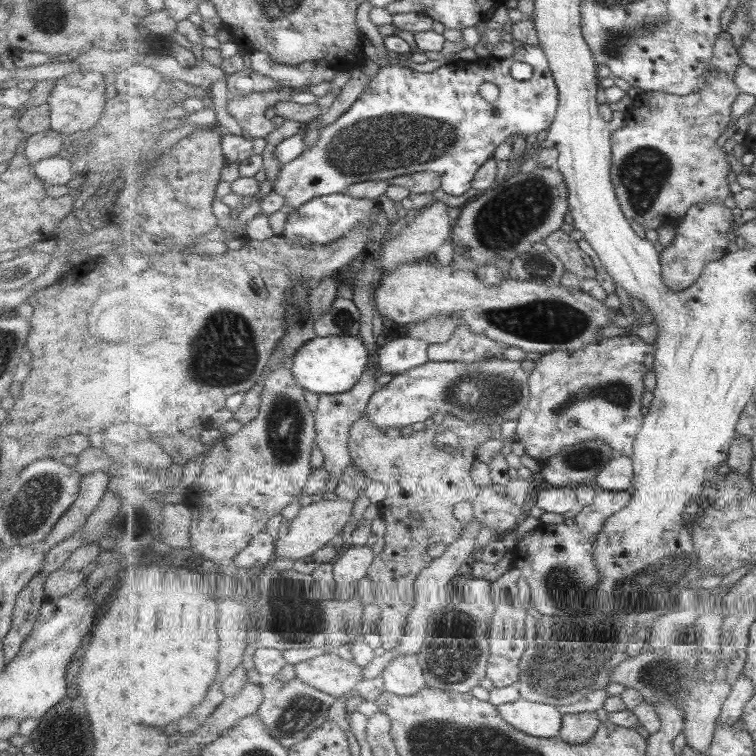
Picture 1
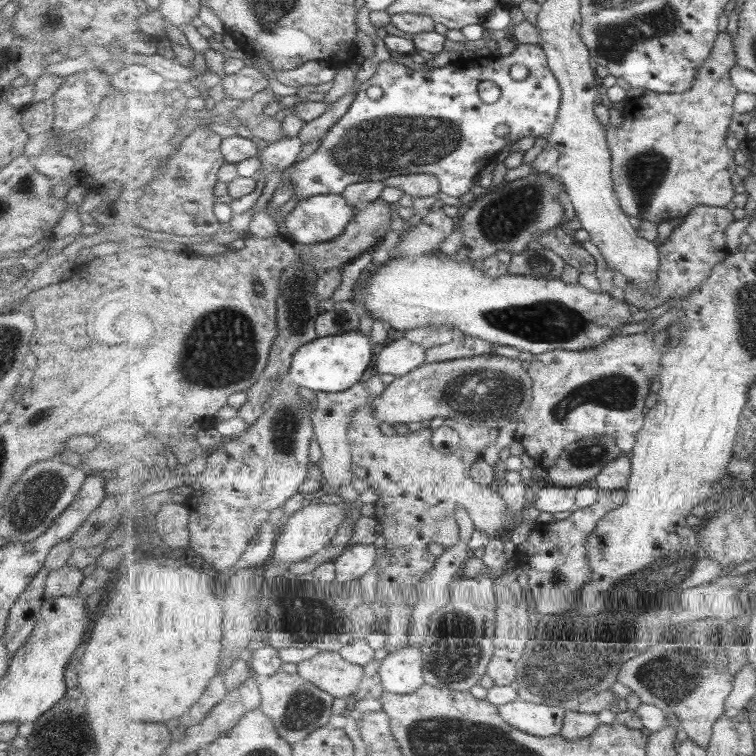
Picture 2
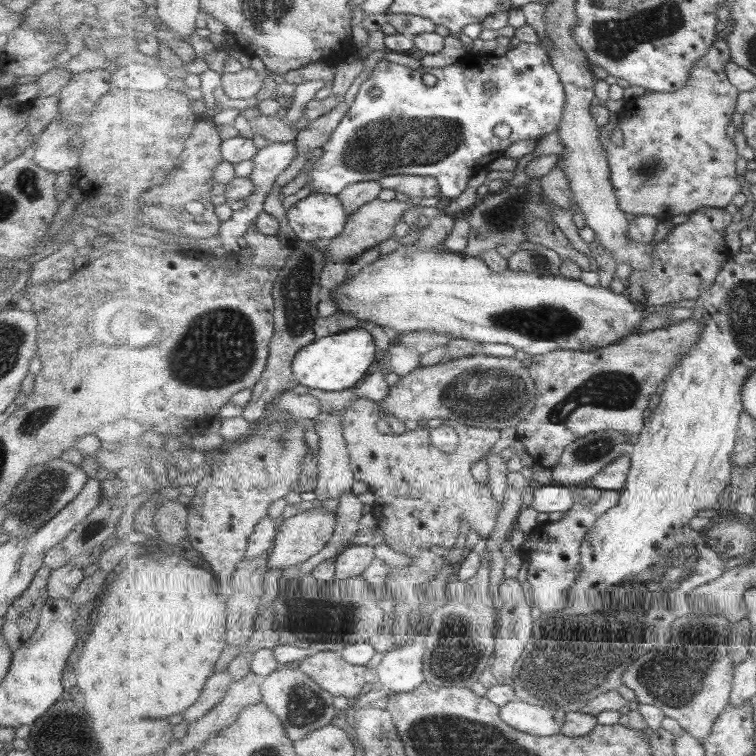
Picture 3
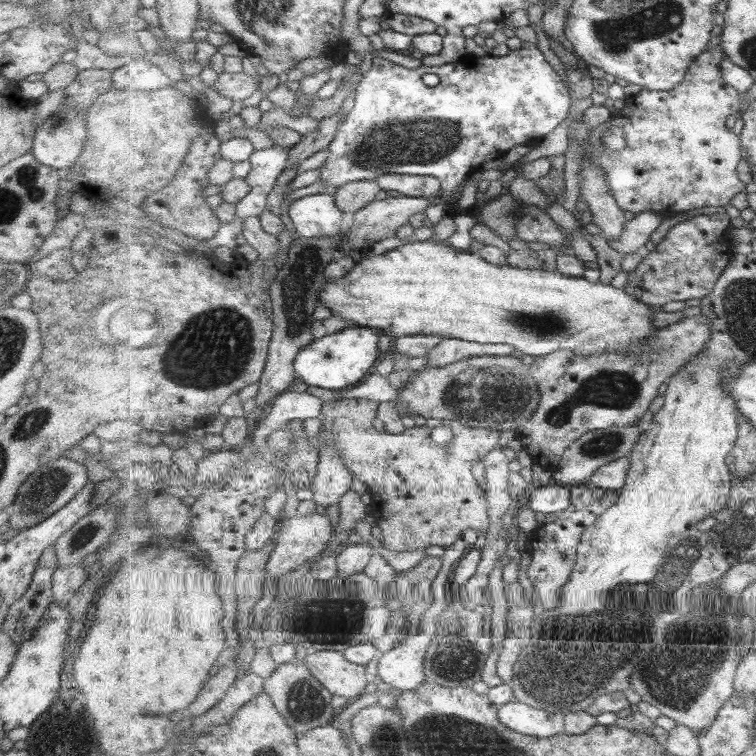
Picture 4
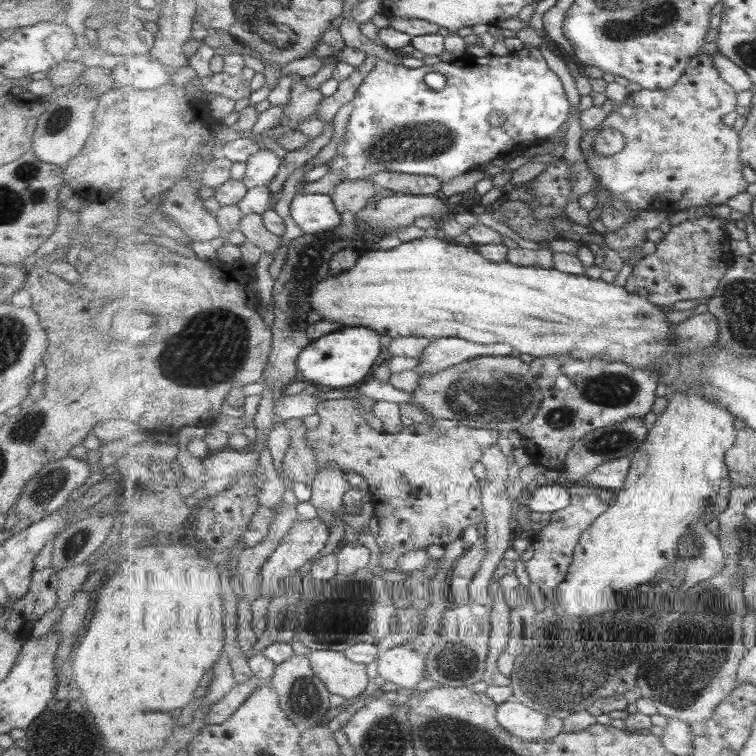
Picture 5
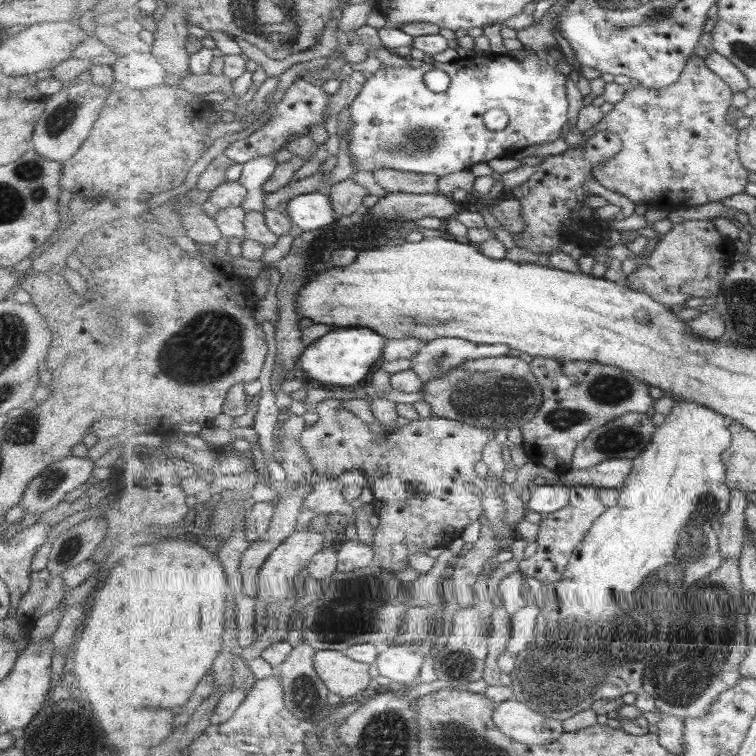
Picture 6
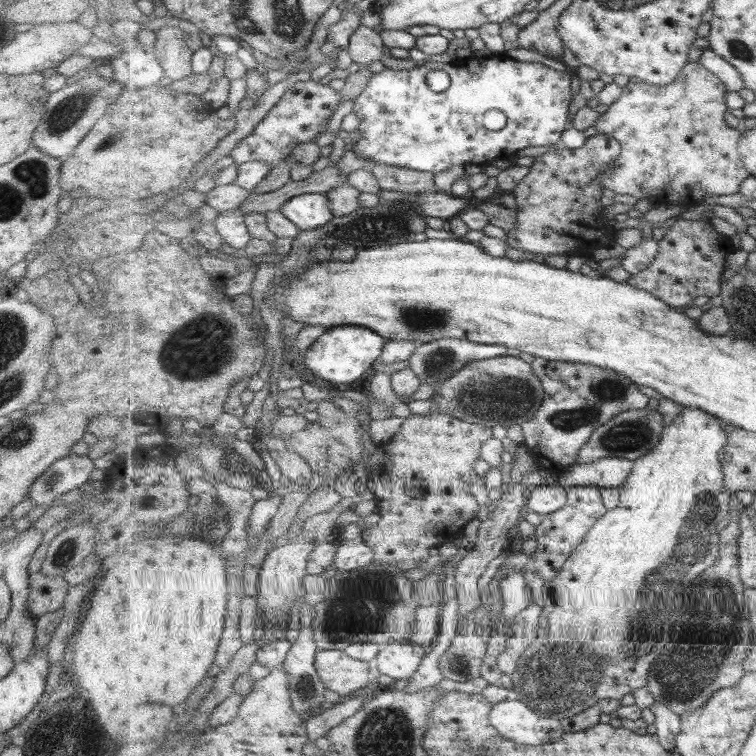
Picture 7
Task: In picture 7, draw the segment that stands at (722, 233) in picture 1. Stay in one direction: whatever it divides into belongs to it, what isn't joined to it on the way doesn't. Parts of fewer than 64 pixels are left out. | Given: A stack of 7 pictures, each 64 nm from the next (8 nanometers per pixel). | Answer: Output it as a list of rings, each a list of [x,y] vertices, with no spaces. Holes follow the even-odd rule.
[[[710,220],[677,221],[666,230],[659,241],[659,253],[648,269],[635,273],[629,279],[629,284],[649,291],[651,294],[667,302],[677,310],[691,307],[697,296],[719,296],[723,288],[723,272],[725,262],[736,248],[729,237],[720,234],[713,228]]]

